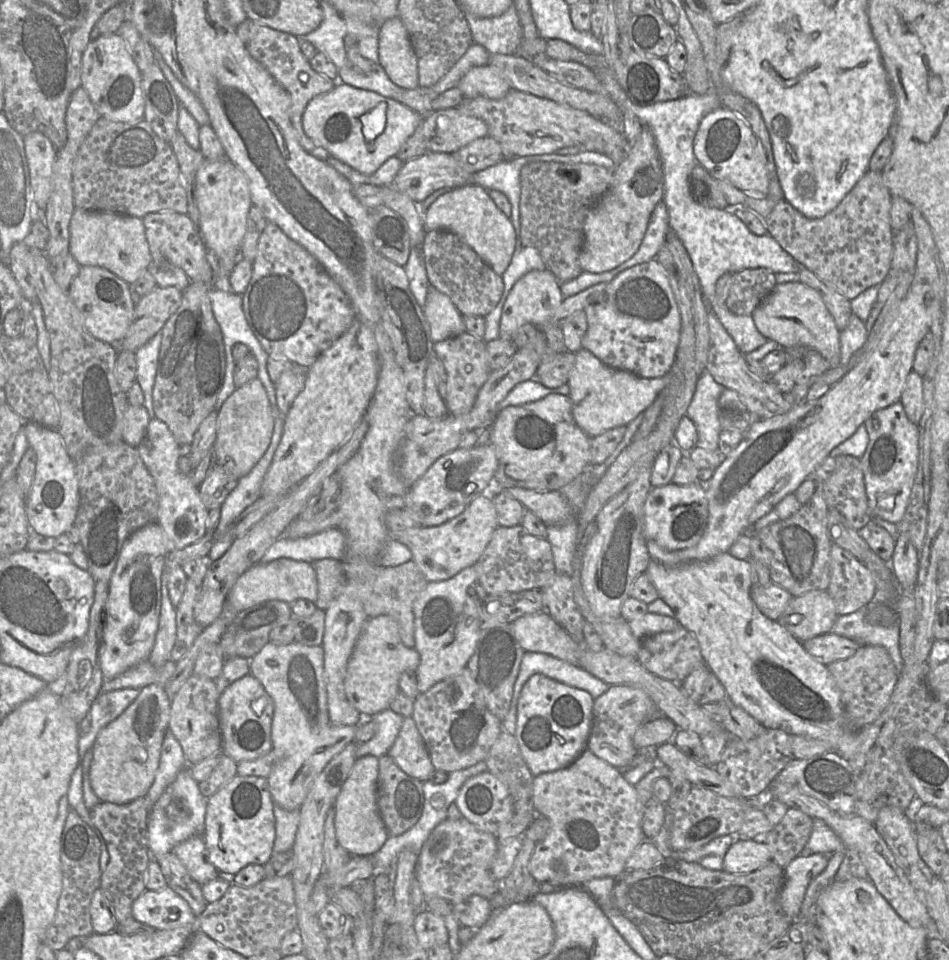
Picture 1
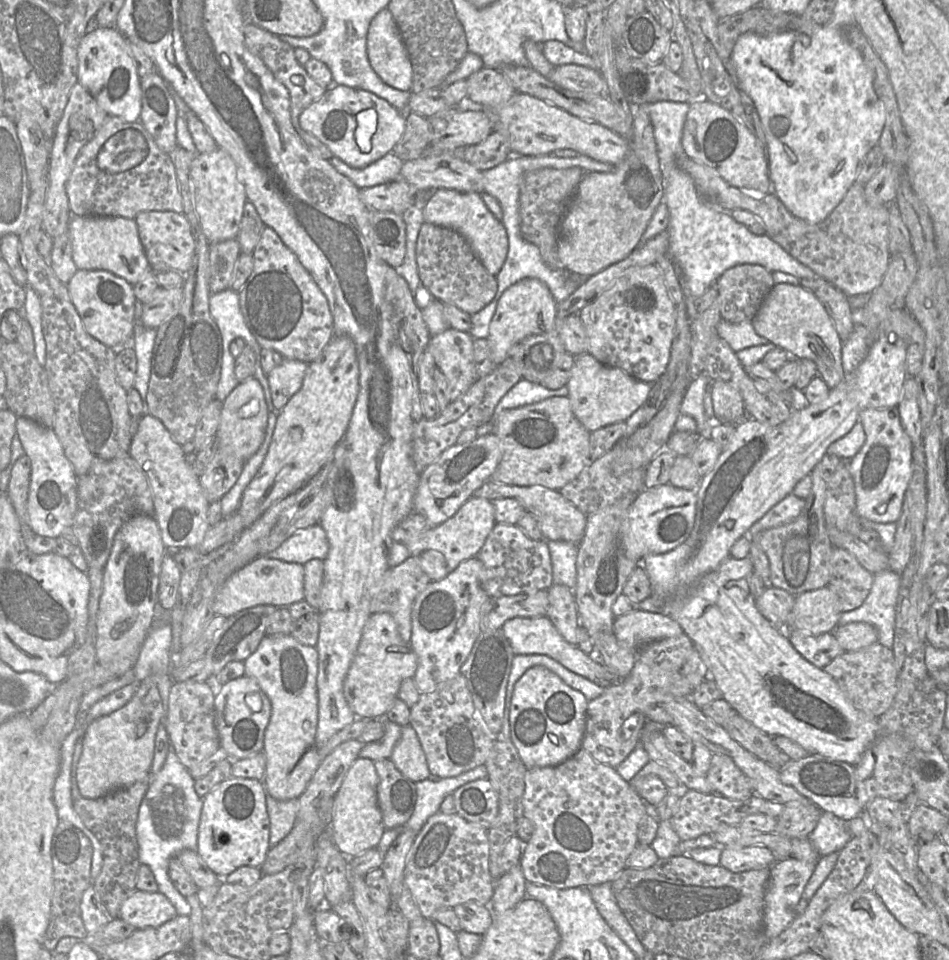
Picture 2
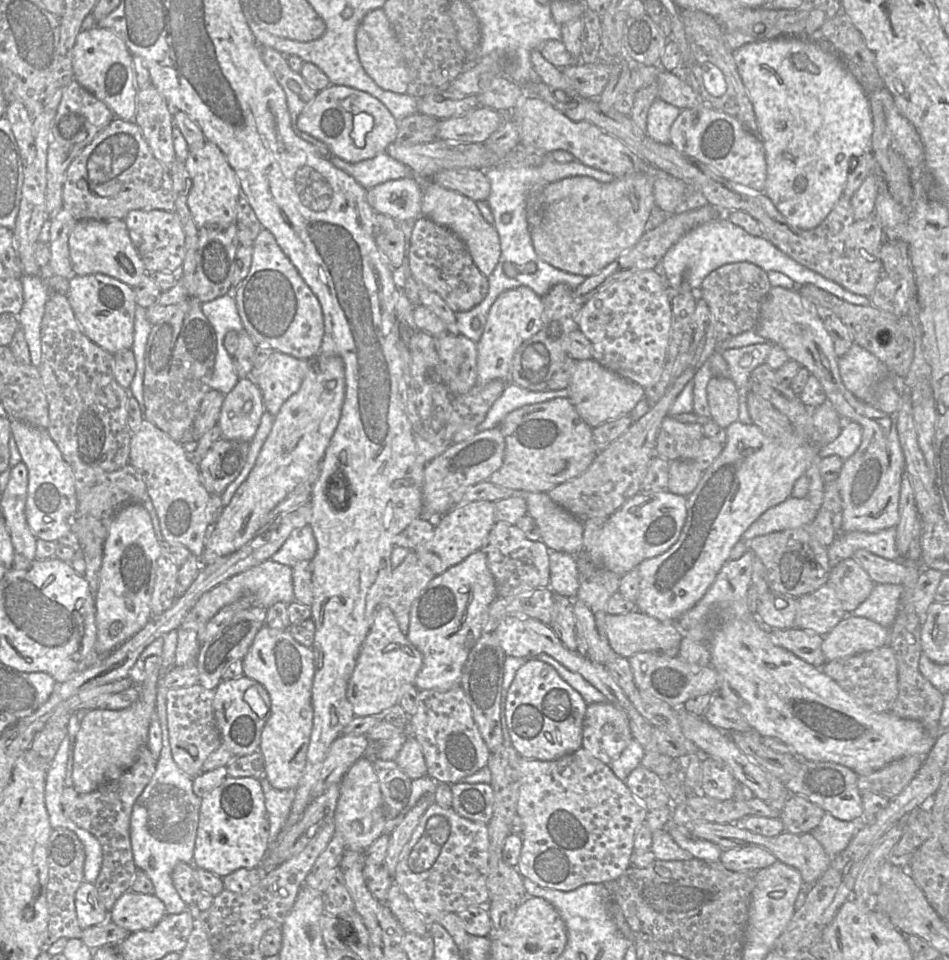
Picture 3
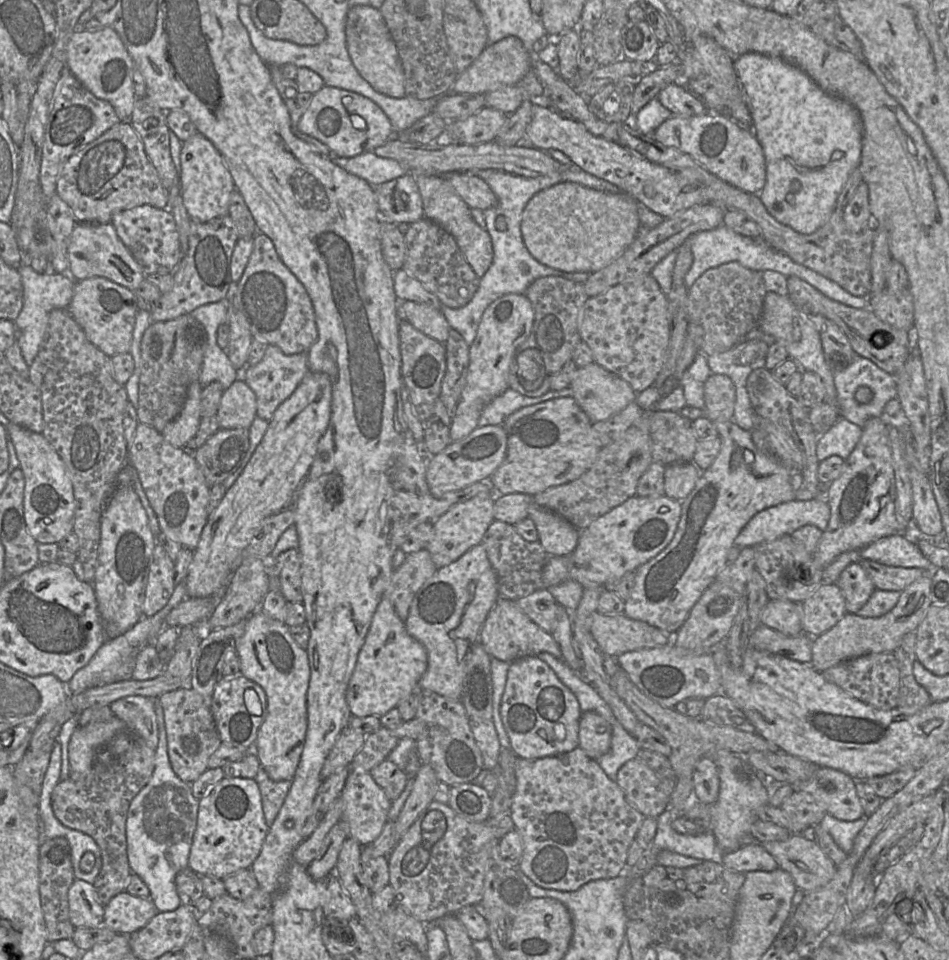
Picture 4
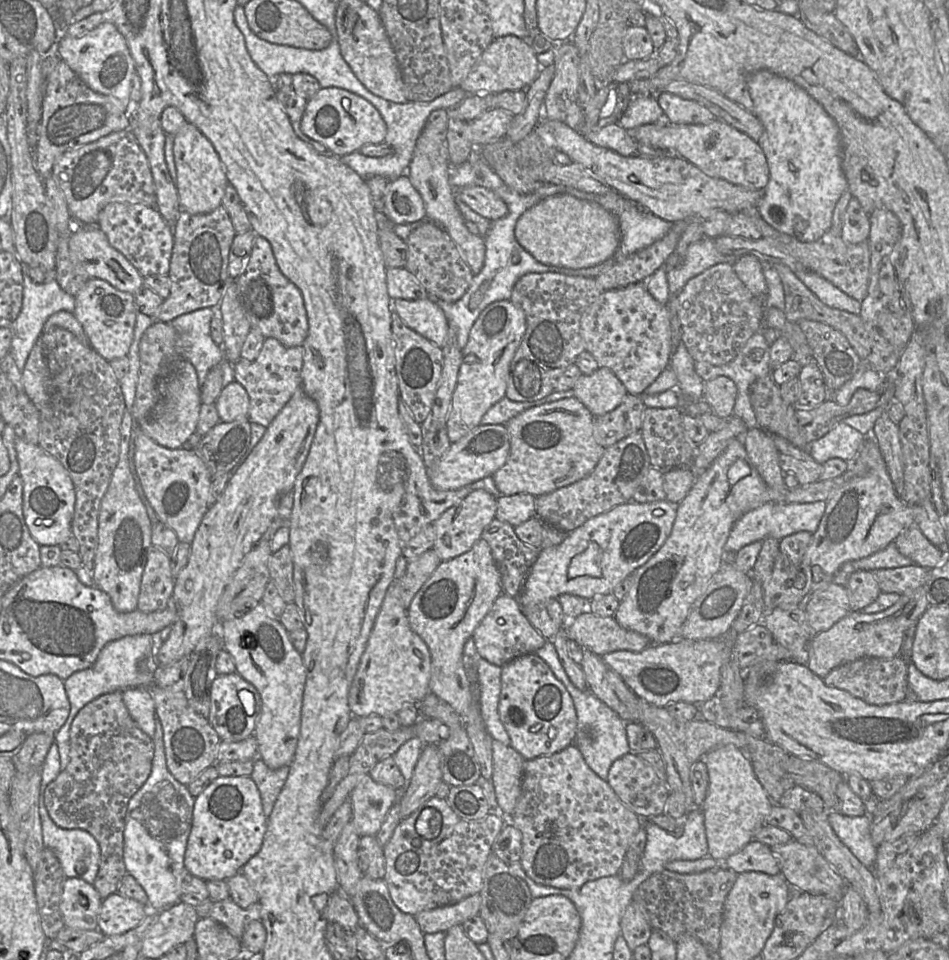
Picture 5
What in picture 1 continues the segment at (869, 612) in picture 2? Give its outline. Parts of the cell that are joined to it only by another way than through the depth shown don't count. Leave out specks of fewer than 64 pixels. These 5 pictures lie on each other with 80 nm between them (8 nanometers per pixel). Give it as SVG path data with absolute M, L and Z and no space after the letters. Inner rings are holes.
M876 589L870 604L854 613L838 616L831 631L835 635L850 639L860 646L880 646L889 654L897 673L903 668L903 659L899 647L899 624L891 626L872 625L867 620L869 607L875 603L891 603L889 591Z

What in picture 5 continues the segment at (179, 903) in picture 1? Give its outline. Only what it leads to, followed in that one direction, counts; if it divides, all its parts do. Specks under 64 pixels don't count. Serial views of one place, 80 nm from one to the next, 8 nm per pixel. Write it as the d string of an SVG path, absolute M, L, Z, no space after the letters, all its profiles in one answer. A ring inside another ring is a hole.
M118 893L102 899L97 930L104 936L121 935L140 924L148 912L147 905Z

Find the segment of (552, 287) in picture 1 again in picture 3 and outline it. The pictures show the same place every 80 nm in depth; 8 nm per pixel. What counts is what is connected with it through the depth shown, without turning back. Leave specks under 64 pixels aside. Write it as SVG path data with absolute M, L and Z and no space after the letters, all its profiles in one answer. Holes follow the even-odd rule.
M519 286L504 291L492 304L483 333L477 341L477 384L494 379L510 381L510 366L519 346L536 334L542 325L543 302L531 288Z

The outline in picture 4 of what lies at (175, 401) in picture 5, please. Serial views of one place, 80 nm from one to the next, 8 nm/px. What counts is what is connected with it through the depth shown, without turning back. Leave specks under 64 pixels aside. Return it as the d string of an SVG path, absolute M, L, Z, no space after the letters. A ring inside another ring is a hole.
M199 381L192 382L187 390L186 399L179 415L161 432L163 438L176 448L183 448L186 443L195 437L201 420L201 393Z

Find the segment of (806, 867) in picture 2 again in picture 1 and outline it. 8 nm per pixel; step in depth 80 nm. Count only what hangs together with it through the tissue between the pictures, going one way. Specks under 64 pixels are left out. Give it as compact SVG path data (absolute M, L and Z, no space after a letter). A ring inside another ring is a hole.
M823 853L809 856L799 854L784 868L784 882L778 902L782 912L790 919L796 919L807 886L826 868L829 856Z

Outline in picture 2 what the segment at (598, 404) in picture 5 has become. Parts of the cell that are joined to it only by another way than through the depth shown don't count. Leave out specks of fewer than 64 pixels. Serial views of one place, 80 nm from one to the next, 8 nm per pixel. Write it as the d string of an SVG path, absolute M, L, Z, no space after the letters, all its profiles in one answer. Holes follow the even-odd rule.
M585 352L574 356L574 365L565 386L573 414L589 432L593 432L607 425L625 422L644 404L652 383L640 381L619 368L606 366Z

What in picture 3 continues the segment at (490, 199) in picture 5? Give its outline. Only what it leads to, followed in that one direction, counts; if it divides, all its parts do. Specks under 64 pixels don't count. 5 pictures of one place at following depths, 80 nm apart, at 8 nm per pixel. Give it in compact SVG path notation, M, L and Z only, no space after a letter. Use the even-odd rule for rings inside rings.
M453 168L437 172L429 179L449 190L458 192L475 202L487 201L490 184L483 170Z

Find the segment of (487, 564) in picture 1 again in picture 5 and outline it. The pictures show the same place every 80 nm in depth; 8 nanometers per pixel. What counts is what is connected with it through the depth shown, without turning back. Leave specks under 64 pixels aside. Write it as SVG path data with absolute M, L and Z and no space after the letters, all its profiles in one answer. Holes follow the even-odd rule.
M494 518L484 528L481 538L491 548L500 572L503 593L517 598L541 549L522 542L514 528L509 523Z

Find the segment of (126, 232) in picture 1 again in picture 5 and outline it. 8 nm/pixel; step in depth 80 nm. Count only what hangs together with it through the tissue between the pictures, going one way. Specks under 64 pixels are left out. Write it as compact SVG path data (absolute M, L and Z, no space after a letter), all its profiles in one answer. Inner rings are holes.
M96 225L82 226L72 233L69 239L69 250L73 262L89 279L105 280L117 290L131 294L143 285L144 278L138 270L123 254L110 245L106 234Z

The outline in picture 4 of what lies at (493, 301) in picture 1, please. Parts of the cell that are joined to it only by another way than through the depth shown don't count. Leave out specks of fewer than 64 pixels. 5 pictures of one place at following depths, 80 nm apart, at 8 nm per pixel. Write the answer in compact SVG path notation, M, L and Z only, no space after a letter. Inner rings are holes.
M422 218L410 224L405 234L406 258L403 268L450 308L465 306L476 293L480 278L473 271L455 238L435 222Z

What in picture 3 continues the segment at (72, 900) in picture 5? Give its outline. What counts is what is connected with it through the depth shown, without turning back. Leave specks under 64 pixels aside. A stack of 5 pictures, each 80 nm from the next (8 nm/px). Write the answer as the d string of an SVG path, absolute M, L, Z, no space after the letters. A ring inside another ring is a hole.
M83 882L75 893L77 920L82 929L108 921L108 912L100 904L94 883Z

